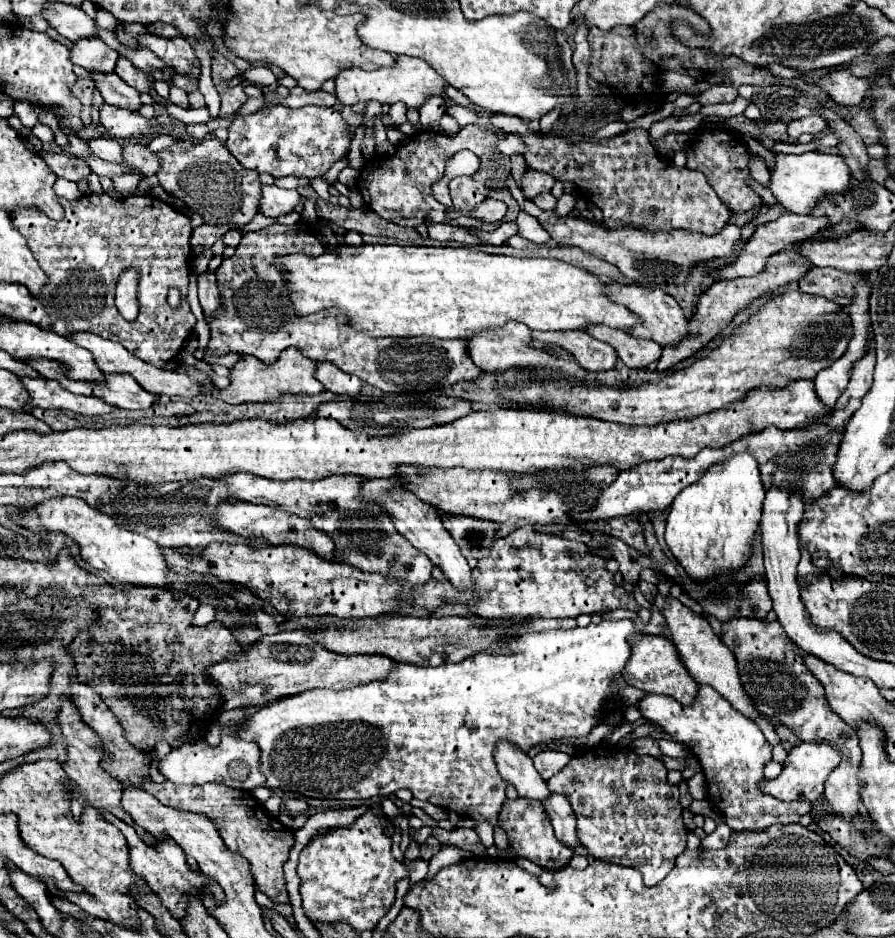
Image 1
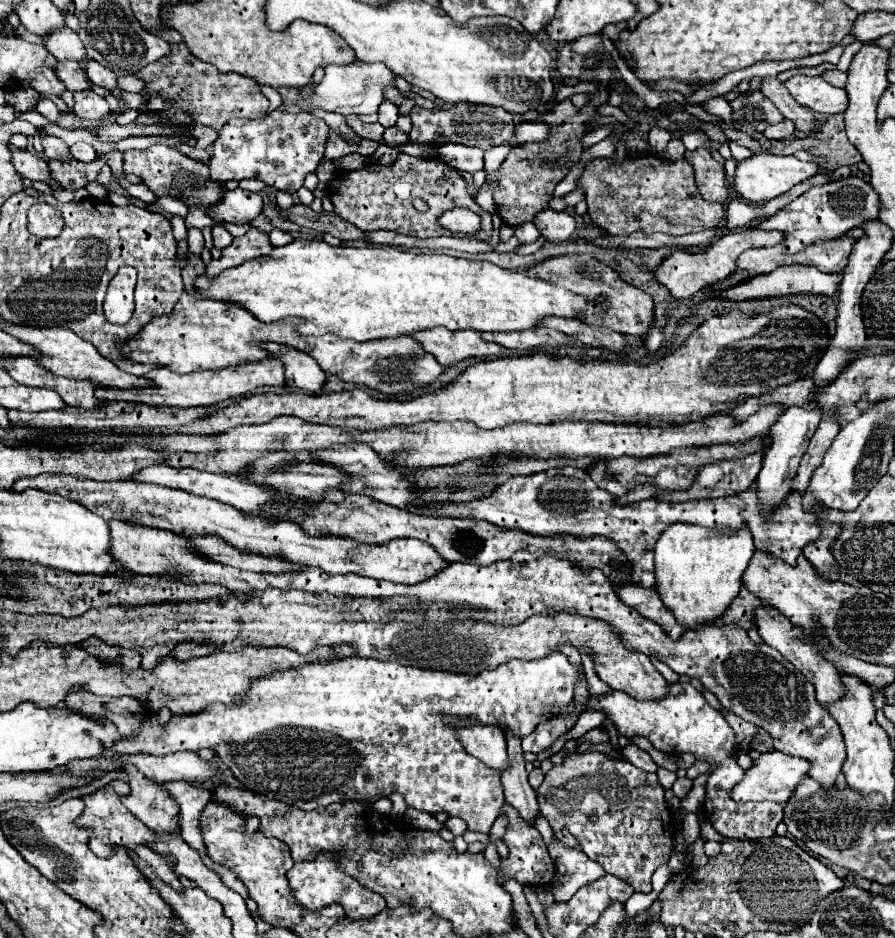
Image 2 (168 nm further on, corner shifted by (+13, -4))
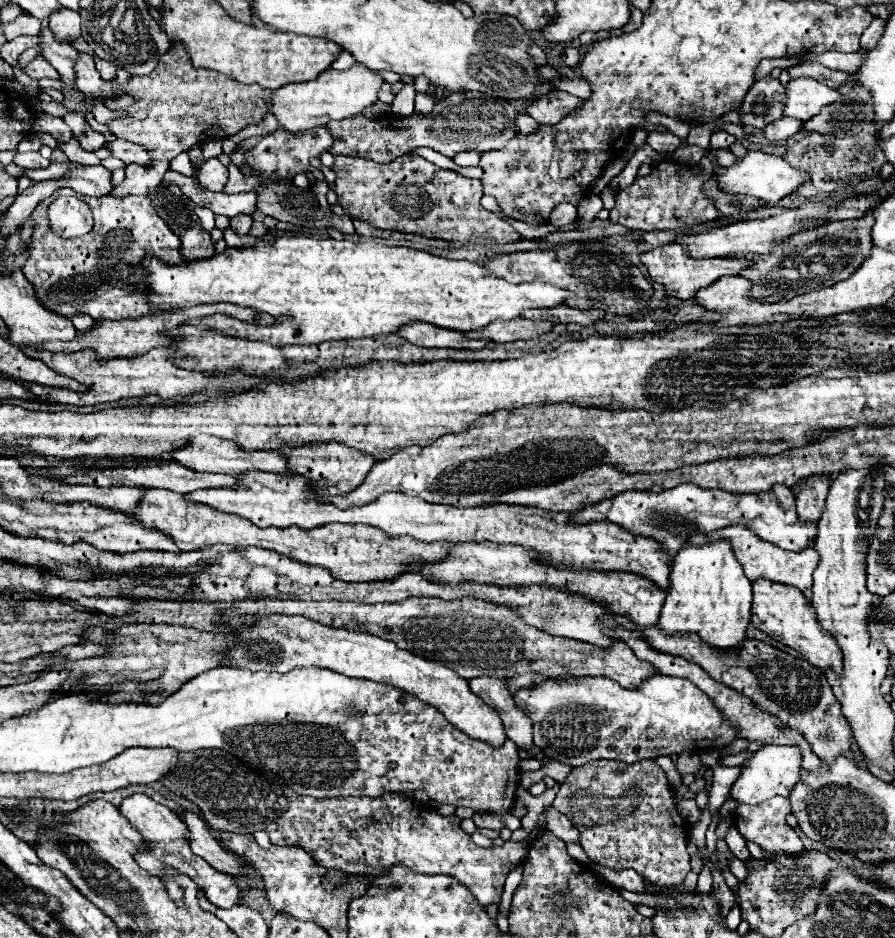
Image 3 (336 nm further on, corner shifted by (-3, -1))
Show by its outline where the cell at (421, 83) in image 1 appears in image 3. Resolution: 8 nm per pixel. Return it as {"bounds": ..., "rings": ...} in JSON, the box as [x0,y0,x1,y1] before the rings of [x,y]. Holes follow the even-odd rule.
{"bounds":[268,63,384,133],"rings":[[[356,63],[352,69],[346,71],[326,69],[312,81],[292,83],[272,91],[272,97],[268,99],[270,103],[268,113],[272,113],[278,119],[278,125],[282,129],[288,129],[290,133],[302,133],[304,129],[326,125],[332,119],[346,119],[362,113],[368,105],[372,105],[378,99],[376,93],[382,83],[384,81],[376,71],[370,71],[360,63]]]}

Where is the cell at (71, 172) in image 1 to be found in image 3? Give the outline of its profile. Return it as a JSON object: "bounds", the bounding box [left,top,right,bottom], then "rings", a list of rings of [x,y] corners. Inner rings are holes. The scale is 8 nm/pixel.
{"bounds":[12,153,50,169],"rings":[[[16,153],[12,163],[22,169],[38,169],[38,167],[48,167],[50,161],[44,159],[40,153]]]}

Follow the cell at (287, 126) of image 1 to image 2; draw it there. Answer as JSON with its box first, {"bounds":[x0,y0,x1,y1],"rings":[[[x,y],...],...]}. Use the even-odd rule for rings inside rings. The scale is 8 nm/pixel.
{"bounds":[210,110,330,192],"rings":[[[274,110],[274,112],[270,112],[262,118],[256,118],[256,120],[232,118],[230,124],[224,124],[224,128],[220,130],[220,134],[214,142],[214,154],[210,158],[210,172],[212,172],[210,178],[218,180],[218,182],[256,178],[276,190],[296,192],[304,184],[304,178],[310,172],[316,172],[318,164],[322,162],[328,132],[330,132],[330,128],[326,126],[326,122],[320,118],[314,118],[312,114],[298,114],[296,116],[296,114],[288,114],[284,110]]]}

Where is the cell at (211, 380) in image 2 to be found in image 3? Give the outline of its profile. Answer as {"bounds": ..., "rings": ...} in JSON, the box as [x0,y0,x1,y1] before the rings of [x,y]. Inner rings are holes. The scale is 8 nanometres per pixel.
{"bounds":[22,347,210,407],"rings":[[[170,347],[150,349],[148,353],[144,353],[136,359],[112,359],[112,361],[98,359],[96,353],[88,353],[88,351],[80,351],[80,353],[50,353],[50,351],[30,351],[30,349],[22,349],[22,351],[32,359],[44,361],[52,371],[68,375],[88,387],[84,393],[78,393],[78,391],[70,391],[70,389],[56,389],[56,387],[28,383],[28,389],[32,389],[32,393],[36,393],[38,401],[46,401],[46,403],[64,403],[64,405],[84,407],[84,405],[112,403],[112,401],[118,401],[124,397],[142,397],[142,395],[158,395],[162,399],[174,399],[174,397],[202,393],[210,385],[208,377],[202,371],[198,371],[198,369],[186,371],[186,369],[176,367],[171,356],[174,350]]]}

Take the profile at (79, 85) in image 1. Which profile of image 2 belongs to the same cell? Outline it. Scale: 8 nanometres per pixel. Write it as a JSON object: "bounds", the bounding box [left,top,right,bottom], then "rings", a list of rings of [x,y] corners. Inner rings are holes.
{"bounds":[32,66,66,98],"rings":[[[46,66],[38,68],[38,72],[32,76],[32,84],[34,84],[34,90],[38,90],[44,96],[58,96],[60,98],[66,92],[62,80],[58,80],[54,76],[54,70],[50,70]]]}

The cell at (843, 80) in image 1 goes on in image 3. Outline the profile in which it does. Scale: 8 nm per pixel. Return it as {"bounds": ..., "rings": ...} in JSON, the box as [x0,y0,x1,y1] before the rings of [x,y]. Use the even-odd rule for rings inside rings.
{"bounds":[784,77,844,121],"rings":[[[808,77],[792,79],[786,85],[784,115],[790,115],[800,121],[808,121],[810,117],[818,115],[822,107],[834,101],[844,101],[844,97],[836,89],[830,89]]]}

